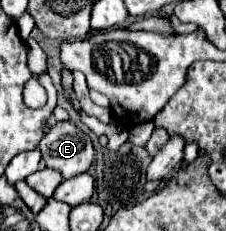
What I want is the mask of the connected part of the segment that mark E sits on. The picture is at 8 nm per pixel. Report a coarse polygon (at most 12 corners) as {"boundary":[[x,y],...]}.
{"boundary":[[56,122],[42,138],[44,164],[64,180],[94,160],[90,136]]}

